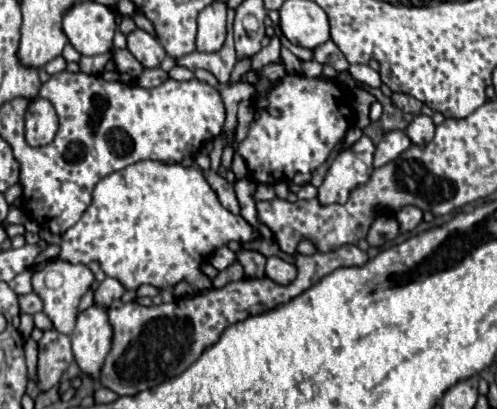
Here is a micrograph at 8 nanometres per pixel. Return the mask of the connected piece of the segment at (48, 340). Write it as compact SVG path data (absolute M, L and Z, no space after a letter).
M56 329L44 331L42 339L38 341L38 389L42 393L52 389L72 359L70 337L60 335Z

